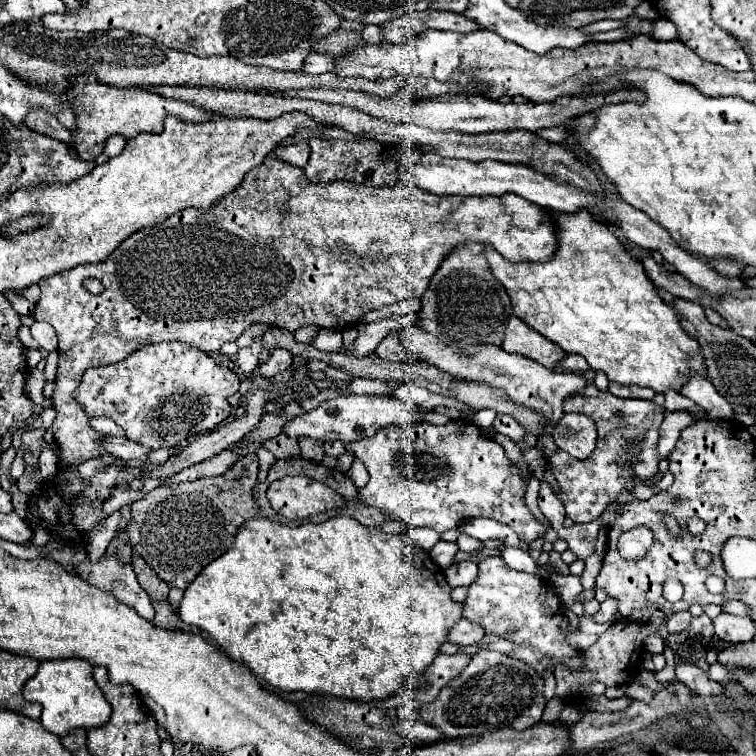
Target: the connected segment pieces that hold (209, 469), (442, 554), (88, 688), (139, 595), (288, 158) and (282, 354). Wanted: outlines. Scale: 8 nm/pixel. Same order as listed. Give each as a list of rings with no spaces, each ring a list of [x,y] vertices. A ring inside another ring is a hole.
[[[223,450],[221,454],[205,460],[205,462],[199,462],[195,466],[189,466],[185,470],[181,470],[179,474],[171,476],[171,478],[165,478],[161,484],[181,484],[181,482],[189,482],[189,480],[197,480],[197,478],[215,478],[215,476],[221,476],[225,474],[233,462],[239,458],[237,452],[233,450]]]
[[[441,540],[441,542],[435,544],[435,548],[433,548],[429,554],[431,554],[431,558],[433,558],[435,564],[439,564],[441,568],[447,568],[447,566],[453,564],[453,558],[455,558],[457,550],[459,550],[459,548],[457,548],[455,542],[445,542],[445,540]]]
[[[43,660],[37,674],[25,682],[23,698],[43,706],[41,724],[57,736],[63,736],[75,728],[103,726],[111,716],[111,706],[95,684],[93,666],[87,660]]]
[[[113,556],[109,560],[101,558],[97,564],[91,564],[85,560],[75,568],[83,580],[91,582],[99,590],[113,594],[119,602],[131,606],[141,618],[145,618],[149,622],[153,620],[153,616],[155,616],[153,604],[151,604],[147,592],[139,586],[137,576],[131,566],[123,566]]]
[[[301,140],[293,146],[279,146],[275,152],[275,158],[287,162],[287,164],[295,164],[299,168],[307,166],[307,158],[309,158],[309,142]]]
[[[277,348],[277,350],[273,350],[271,358],[269,358],[265,364],[261,364],[261,366],[259,366],[259,374],[261,374],[261,378],[265,378],[265,380],[267,380],[267,378],[275,376],[277,372],[287,370],[291,364],[293,364],[293,356],[291,356],[287,350]]]

